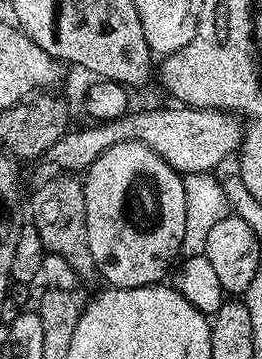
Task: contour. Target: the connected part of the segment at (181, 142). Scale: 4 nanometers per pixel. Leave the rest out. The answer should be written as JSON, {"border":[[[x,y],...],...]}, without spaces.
{"border":[[[170,105],[174,107],[154,107],[151,111],[127,110],[126,114],[116,117],[107,123],[95,122],[90,127],[82,127],[67,131],[56,145],[52,145],[48,152],[48,159],[55,163],[57,170],[62,173],[82,173],[87,167],[101,157],[112,145],[117,143],[126,143],[130,139],[135,139],[138,143],[148,145],[157,155],[167,163],[173,171],[185,177],[192,173],[213,172],[214,167],[218,167],[238,146],[242,143],[242,127],[239,116],[229,111],[210,111],[206,107],[187,107],[185,105]]]}

